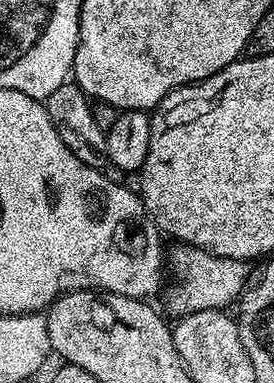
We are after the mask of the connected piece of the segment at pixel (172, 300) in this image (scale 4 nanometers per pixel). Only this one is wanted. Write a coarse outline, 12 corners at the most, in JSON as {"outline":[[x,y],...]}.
{"outline":[[176,243],[166,267],[172,317],[228,309],[250,282],[249,264]]}

